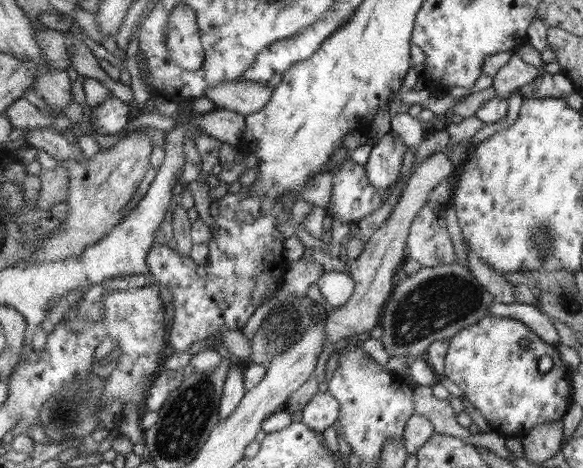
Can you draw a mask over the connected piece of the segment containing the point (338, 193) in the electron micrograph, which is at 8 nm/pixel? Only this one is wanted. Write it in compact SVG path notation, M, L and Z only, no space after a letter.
M348 159L332 177L332 191L326 210L332 218L352 224L378 210L383 205L381 195L376 187L370 185L365 166Z

